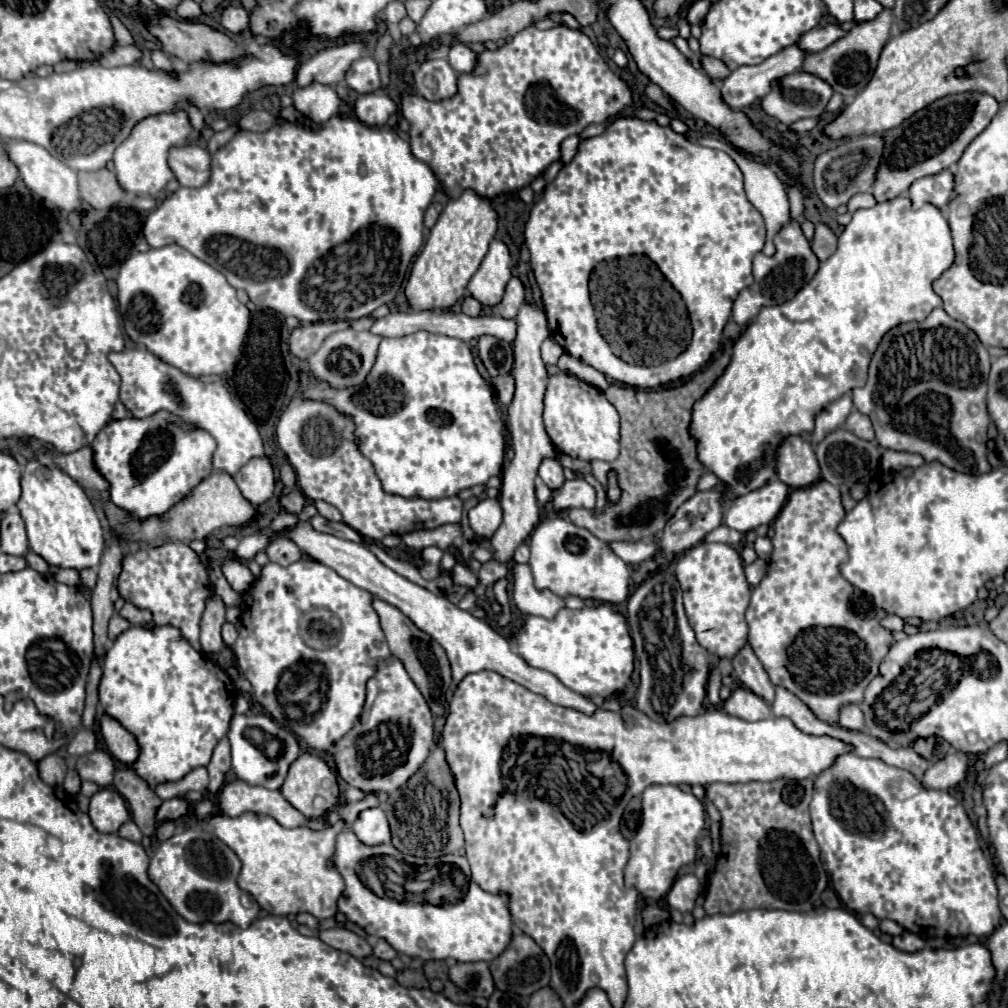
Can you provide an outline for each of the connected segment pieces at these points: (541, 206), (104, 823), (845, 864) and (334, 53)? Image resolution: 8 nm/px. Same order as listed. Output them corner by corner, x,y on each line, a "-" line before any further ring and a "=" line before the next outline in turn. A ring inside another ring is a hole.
616,118
600,136
580,140
572,162
564,164
556,180
545,187
542,200
532,206
524,230
524,240
530,250
530,266
542,290
550,338
572,358
600,370
608,378
644,390
686,378
704,368
712,358
720,346
722,328
730,318
738,292
752,284
752,260
762,250
764,236
764,220
744,196
742,172
726,152
692,144
670,126
660,126
656,120
640,118
-
634,255
648,256
678,290
693,329
688,352
682,352
668,364
660,364
660,368
616,360
611,346
598,331
595,309
590,300
589,279
597,262
=
102,788
90,798
88,814
98,832
116,832
130,818
124,798
112,788
=
852,752
842,754
832,768
816,776
816,794
810,802
810,816
834,890
852,912
860,916
870,912
878,920
890,918
922,938
992,934
1002,920
1002,914
992,868
980,848
976,828
964,806
956,804
956,798
950,792
924,788
916,778
914,784
920,786
918,792
912,798
898,800
896,782
910,776
912,774
902,768
888,766
882,760
860,758
=
348,42
334,48
324,48
310,60
306,60
296,72
296,86
304,88
304,84
312,84
312,80
320,84
332,84
344,80
348,68
354,60
358,60
364,52
362,42

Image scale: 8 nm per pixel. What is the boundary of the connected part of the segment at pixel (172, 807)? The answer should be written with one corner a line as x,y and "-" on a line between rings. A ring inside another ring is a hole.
170,798
160,804
156,810
156,820
166,822
166,820
178,820
188,812
188,802
182,798

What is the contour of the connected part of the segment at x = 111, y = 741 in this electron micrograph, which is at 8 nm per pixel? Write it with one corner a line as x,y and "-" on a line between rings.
102,714
100,732
102,732
102,738
108,746
108,752
116,760
130,766
138,758
138,744
134,740
134,736
118,720
112,720
112,716

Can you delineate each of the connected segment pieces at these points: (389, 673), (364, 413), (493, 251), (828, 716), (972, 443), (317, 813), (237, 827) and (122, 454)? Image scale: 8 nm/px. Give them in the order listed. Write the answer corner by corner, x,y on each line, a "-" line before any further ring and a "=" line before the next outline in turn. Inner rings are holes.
390,656
380,664
376,676
368,680
366,702
358,724
336,744
334,762
338,774
364,792
392,792
424,764
434,742
434,722
430,708
406,674
400,660
=
414,332
414,334
408,334
408,336
402,336
402,338
382,338
380,342
380,348
378,348
378,356
376,356
376,364
374,368
370,370
366,382
362,382
360,386
354,386
354,388
344,388
344,390
334,390
330,388
326,382
316,382
312,380
308,374
300,374
300,386
304,388
304,396
306,398
312,398
312,400
322,400
322,402
330,402
332,406
336,406
340,412
344,414
350,414
354,418
354,424
356,424
356,438
358,438
358,444
360,444
360,450
362,454
374,464
376,468
376,474
382,482
382,488
384,492
388,494
398,494
398,496
404,496
404,498
428,498
428,500
434,500
434,498
446,498
446,496
456,496
460,490
464,488
472,488
476,484
486,484
488,478
492,476
498,476
500,470
502,470
502,460
504,460
504,436
502,436
502,418
500,418
500,412
498,412
498,406
494,402
494,396
492,396
492,388
490,384
480,376
480,372
476,370
476,364
474,364
474,358
472,358
472,352
470,352
470,346
458,338
450,338
450,336
442,336
442,334
432,334
432,332
=
492,240
488,254
484,256
480,268
468,282
468,292
482,304
496,308
504,296
506,282
510,280
512,272
512,258
504,242
=
818,480
818,484
808,488
792,490
774,522
774,552
768,562
768,572
760,584
752,588
752,600
746,610
750,646
768,672
772,684
794,692
816,714
816,718
826,724
838,722
842,706
860,704
864,700
868,682
880,674
880,660
884,660
894,642
892,632
882,628
876,618
860,618
848,610
854,586
840,574
840,564
848,558
848,548
836,532
842,520
844,508
836,486
826,480
=
934,308
922,322
900,324
884,334
870,362
868,382
864,388
854,388
852,398
854,406
870,416
882,448
916,452
926,462
940,462
956,472
986,474
992,470
986,448
990,418
984,404
988,372
990,356
982,342
978,356
978,336
960,320
950,318
942,308
=
304,752
290,766
282,794
306,818
320,818
338,802
336,776
320,756
=
246,812
238,818
214,816
210,824
216,836
226,842
242,860
240,888
248,890
256,902
272,916
288,916
310,912
318,920
332,918
338,908
336,900
344,890
344,880
330,860
334,856
336,837
345,823
339,820
330,828
314,832
306,826
282,828
274,818
-
302,908
302,910
300,910
=
156,412
156,416
146,416
144,420
134,416
110,420
96,434
90,448
96,472
108,480
112,504
128,512
134,520
144,522
168,512
212,472
216,440
202,428
192,428
184,420
176,420
170,412

